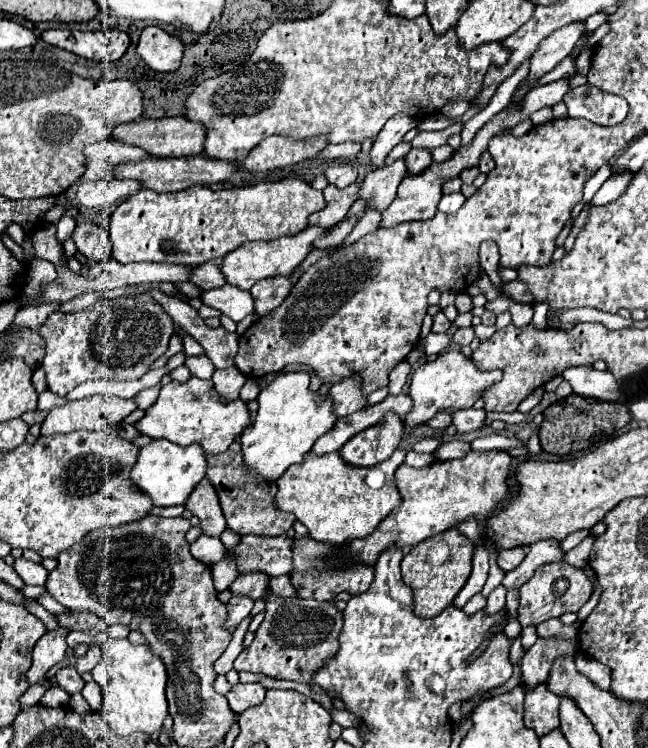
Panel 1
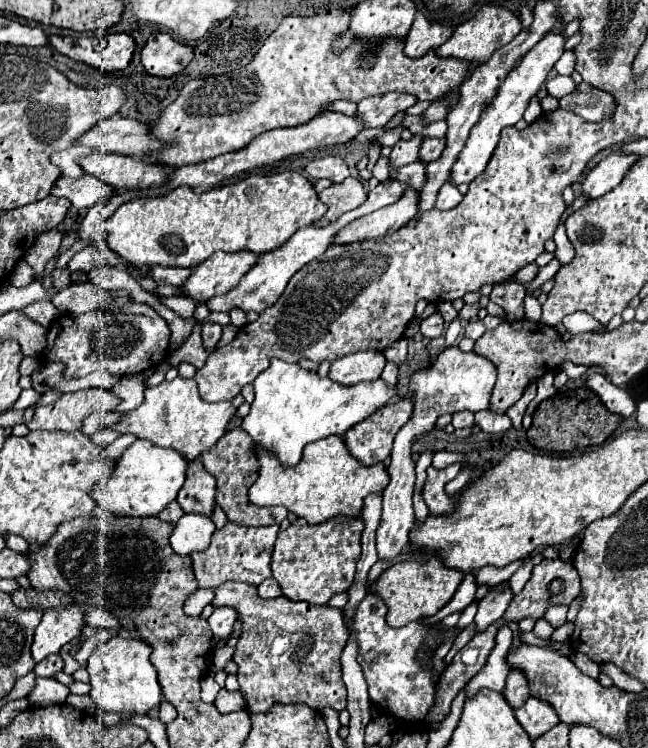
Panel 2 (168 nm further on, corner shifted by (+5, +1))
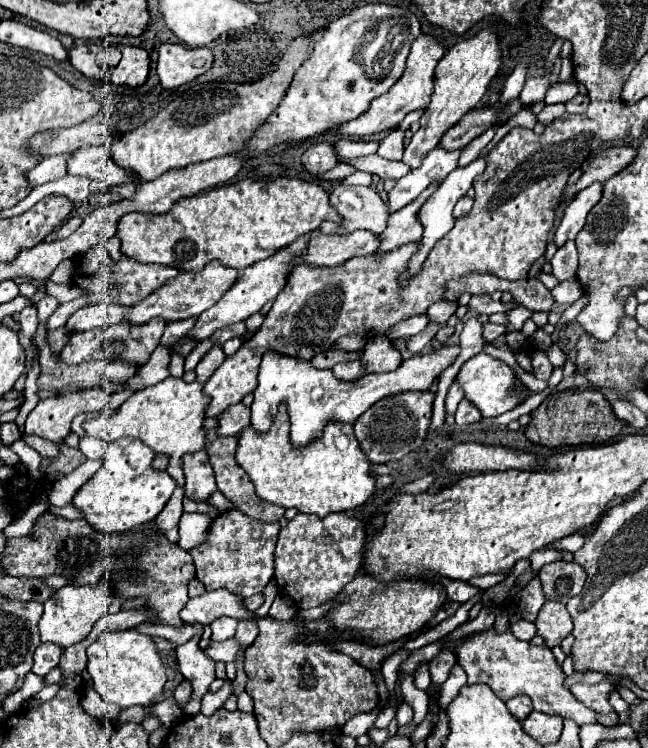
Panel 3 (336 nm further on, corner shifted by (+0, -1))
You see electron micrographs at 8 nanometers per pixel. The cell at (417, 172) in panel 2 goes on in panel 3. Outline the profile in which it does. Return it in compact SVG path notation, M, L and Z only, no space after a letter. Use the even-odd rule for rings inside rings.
M378 154L364 156L364 158L348 158L348 160L342 160L342 162L354 166L360 172L376 174L382 180L386 180L386 178L400 180L402 176L406 176L410 172L410 168L404 162L392 162L392 160L386 160L386 158L378 156Z

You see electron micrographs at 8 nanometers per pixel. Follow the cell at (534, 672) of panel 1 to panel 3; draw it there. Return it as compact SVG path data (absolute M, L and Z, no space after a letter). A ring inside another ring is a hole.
M516 696L516 698L508 700L506 706L508 706L510 714L512 714L516 720L524 720L524 718L534 710L534 708L530 706L530 698L528 698L528 696Z

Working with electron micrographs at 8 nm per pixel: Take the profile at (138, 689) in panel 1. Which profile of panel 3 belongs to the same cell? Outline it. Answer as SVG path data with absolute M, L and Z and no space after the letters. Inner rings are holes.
M136 630L104 632L88 646L88 672L92 676L95 691L105 702L116 702L122 708L148 706L160 696L168 674L166 662L160 656L154 640Z

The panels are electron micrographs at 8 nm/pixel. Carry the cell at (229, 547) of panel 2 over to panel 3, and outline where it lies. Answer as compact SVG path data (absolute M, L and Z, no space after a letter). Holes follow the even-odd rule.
M238 508L220 512L212 520L206 540L188 550L194 558L196 580L200 580L206 586L206 590L226 588L228 592L238 594L242 598L260 594L274 576L274 546L278 530L278 522L268 524L254 520L242 514Z

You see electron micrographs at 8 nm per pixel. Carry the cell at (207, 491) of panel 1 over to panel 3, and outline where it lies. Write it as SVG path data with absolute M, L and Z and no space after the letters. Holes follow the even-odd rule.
M206 450L182 456L182 468L186 476L186 496L192 500L206 500L216 490L216 480L212 466L208 462Z

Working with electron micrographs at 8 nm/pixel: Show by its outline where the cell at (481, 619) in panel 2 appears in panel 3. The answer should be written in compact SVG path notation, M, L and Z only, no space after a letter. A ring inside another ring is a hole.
M442 650L434 660L430 660L432 684L442 686L446 682L446 678L450 676L450 670L454 664L456 664L456 656L452 654L452 650Z

